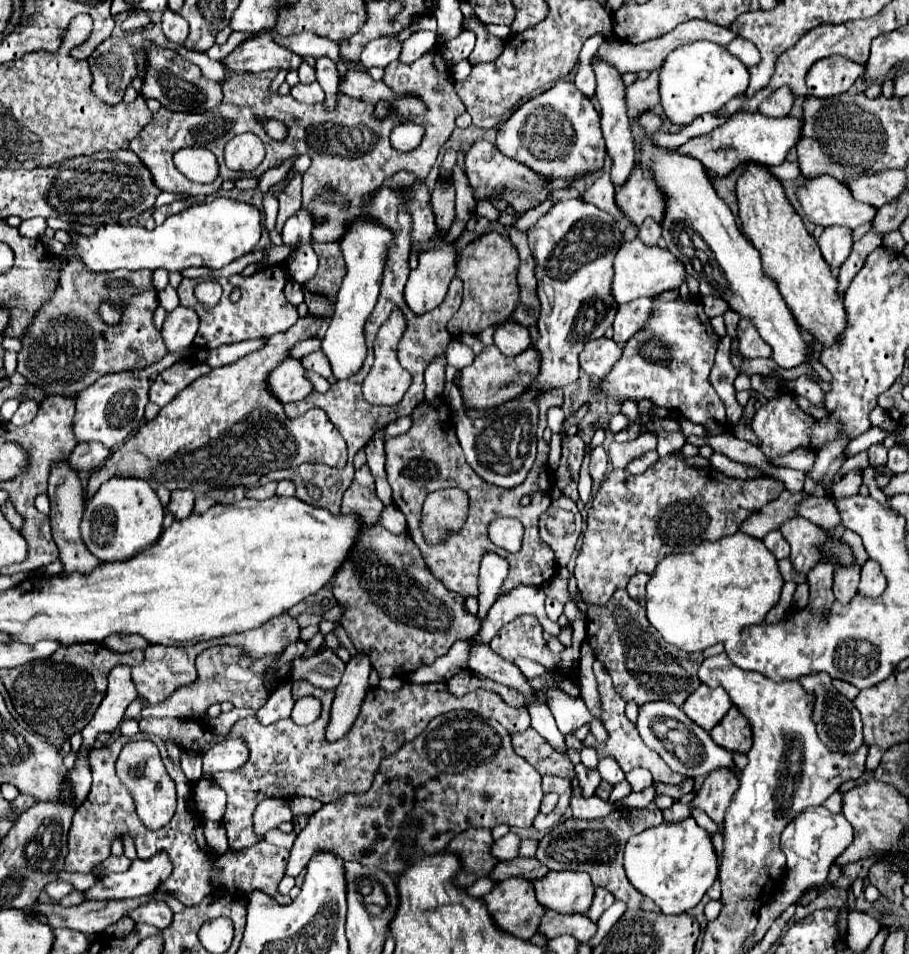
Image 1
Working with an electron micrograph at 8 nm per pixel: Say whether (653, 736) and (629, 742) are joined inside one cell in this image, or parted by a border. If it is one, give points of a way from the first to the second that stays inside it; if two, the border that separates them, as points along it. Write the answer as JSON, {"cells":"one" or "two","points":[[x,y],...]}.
{"cells":"two","points":[[635,722],[642,742],[645,742],[647,747],[657,752],[665,760],[665,763],[669,765],[670,770],[686,776]]}

